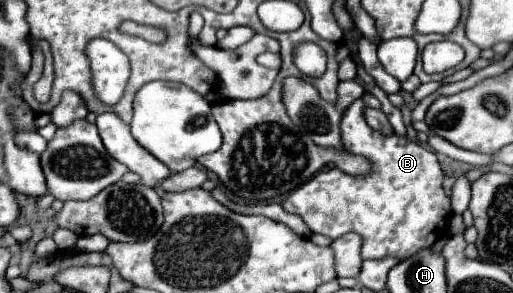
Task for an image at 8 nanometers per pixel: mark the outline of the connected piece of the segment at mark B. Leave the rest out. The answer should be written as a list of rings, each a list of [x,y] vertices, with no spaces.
[[[359,98],[345,111],[340,125],[342,141],[347,151],[369,159],[373,171],[363,177],[343,173],[341,169],[319,171],[313,179],[309,179],[305,185],[295,189],[283,201],[283,209],[287,213],[299,215],[313,233],[321,233],[331,239],[351,231],[359,233],[363,237],[363,249],[361,249],[363,259],[381,259],[387,255],[397,259],[407,259],[415,255],[419,249],[431,247],[447,231],[447,217],[451,215],[451,203],[443,191],[443,171],[437,161],[437,155],[427,147],[423,147],[421,143],[411,141],[409,137],[401,137],[397,133],[383,135],[371,129],[363,119],[363,109],[365,103]]]

